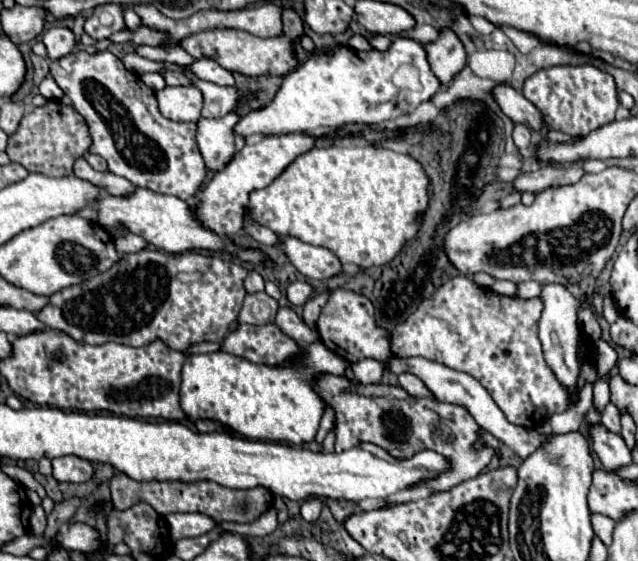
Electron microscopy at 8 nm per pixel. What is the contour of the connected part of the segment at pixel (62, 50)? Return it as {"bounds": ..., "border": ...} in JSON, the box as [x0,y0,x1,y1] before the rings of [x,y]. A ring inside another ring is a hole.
{"bounds":[42,27,76,59],"border":[[[52,27],[44,33],[42,37],[46,49],[48,49],[48,59],[60,59],[68,53],[72,53],[76,39],[74,33],[68,27]]]}

